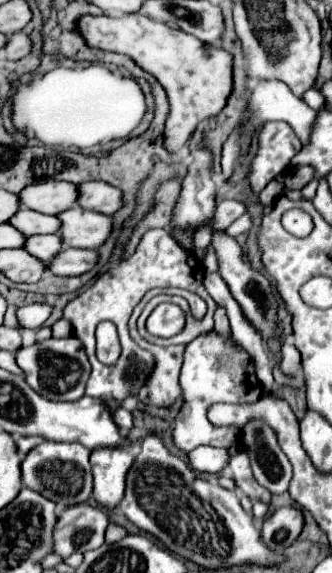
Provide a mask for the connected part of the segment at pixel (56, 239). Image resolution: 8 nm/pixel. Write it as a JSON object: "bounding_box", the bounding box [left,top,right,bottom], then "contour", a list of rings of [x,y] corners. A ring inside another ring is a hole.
{"bounding_box":[24,235,62,259],"contour":[[[32,235],[28,237],[28,243],[24,243],[26,251],[32,251],[36,259],[52,259],[60,249],[62,249],[62,239],[60,235]]]}

